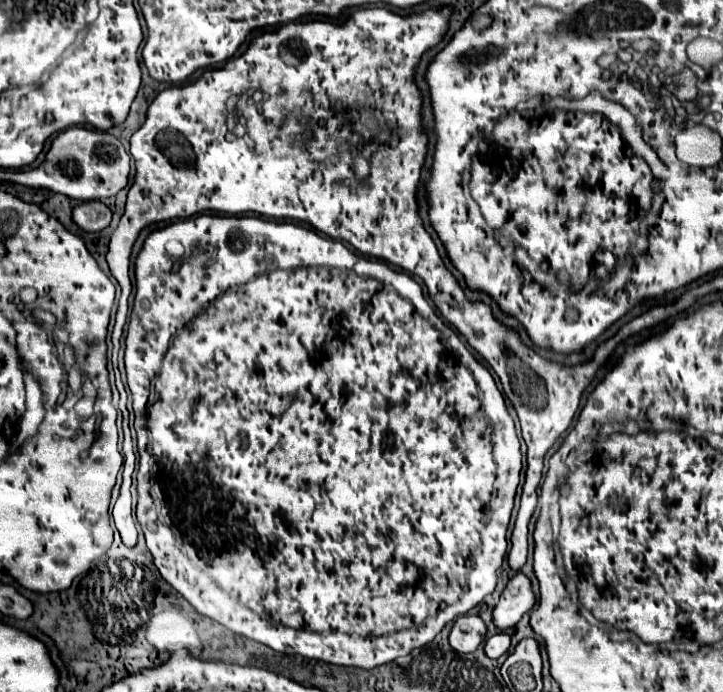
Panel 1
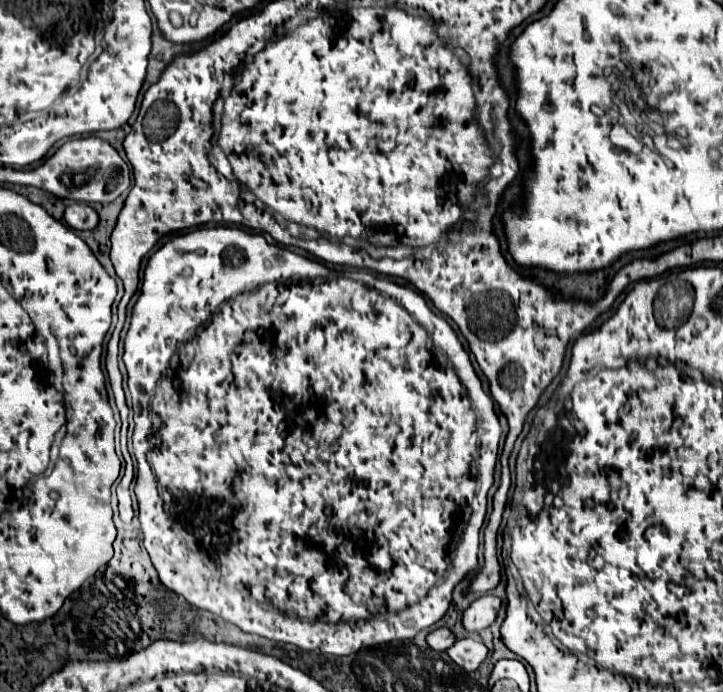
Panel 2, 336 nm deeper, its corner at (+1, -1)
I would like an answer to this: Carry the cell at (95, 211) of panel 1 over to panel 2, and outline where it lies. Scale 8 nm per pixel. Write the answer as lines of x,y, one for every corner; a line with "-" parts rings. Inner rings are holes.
71,204
65,210
65,222
75,230
93,230
99,224
99,214
87,204

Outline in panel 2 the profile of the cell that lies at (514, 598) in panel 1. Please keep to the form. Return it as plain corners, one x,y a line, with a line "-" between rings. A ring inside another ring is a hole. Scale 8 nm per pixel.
485,594
481,598
477,598
465,612
463,612
463,628
467,632
481,632
485,628
489,628
495,618
499,608
503,606
501,598
493,596
493,594

